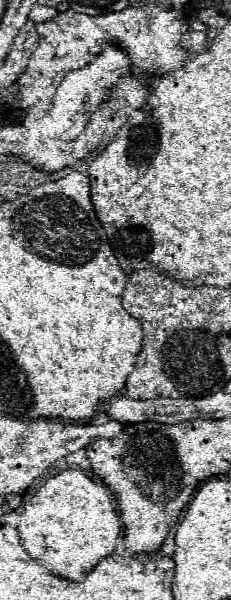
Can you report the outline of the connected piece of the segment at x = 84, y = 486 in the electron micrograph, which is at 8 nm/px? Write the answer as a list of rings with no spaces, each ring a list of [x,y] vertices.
[[[63,470],[51,478],[23,508],[19,536],[23,548],[49,572],[71,580],[83,580],[105,556],[114,552],[122,524],[110,491],[81,474]]]

